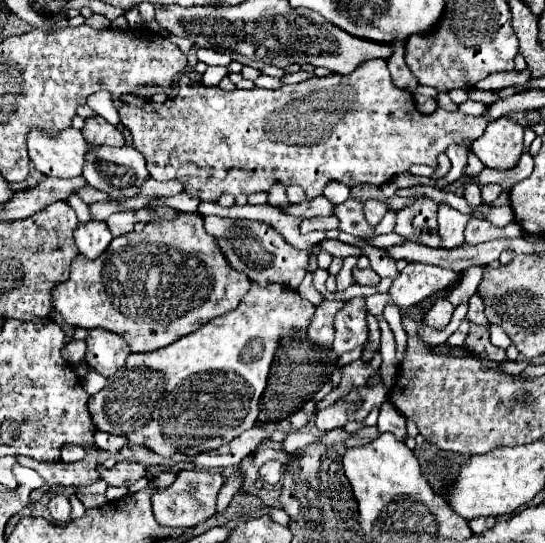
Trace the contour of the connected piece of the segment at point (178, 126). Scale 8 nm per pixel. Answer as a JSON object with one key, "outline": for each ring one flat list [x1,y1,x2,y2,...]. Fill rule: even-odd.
{"outline":[[374,59,374,61,364,61,360,65,360,69,356,69,354,73,350,75,336,75,336,73,330,73,326,77,312,77,308,81,302,81,298,85,282,85,280,89,234,89,234,91,224,91,220,87,208,87,204,85,202,81,194,81,190,79,190,75,183,73,180,75,177,83,178,92,174,97,166,99,164,103,152,103,152,101,146,101,142,107,136,107,136,105,122,105,122,109,118,109,120,113,120,121,124,123,124,127,132,133,132,145,144,155,146,163,148,163,148,173,156,179,156,181,172,181,172,179,178,179,182,185,184,185,184,193,192,195,192,197,198,197,200,201,218,201,222,195,232,195,232,197,238,197,238,195,246,195,250,197,252,193,258,193,258,191,268,191,270,187,274,187,276,183,282,183,282,185,300,185,304,189,304,193,308,195,308,199,314,199,316,195,322,195,322,189,328,181,340,181,348,187,354,187,354,185,360,185,360,183,370,183,370,185,382,185,386,181,390,181,394,175,398,173,404,173,408,171,412,165,430,165,430,167,436,167,436,157,446,151,446,147,450,143,460,143,460,141,474,141,478,139,488,121,484,117,468,117,460,111,444,111,444,109,436,109,432,115,424,115,416,109,414,105,414,99,408,91,404,89,398,89,390,77,390,71,386,67,386,61,382,59]]}

